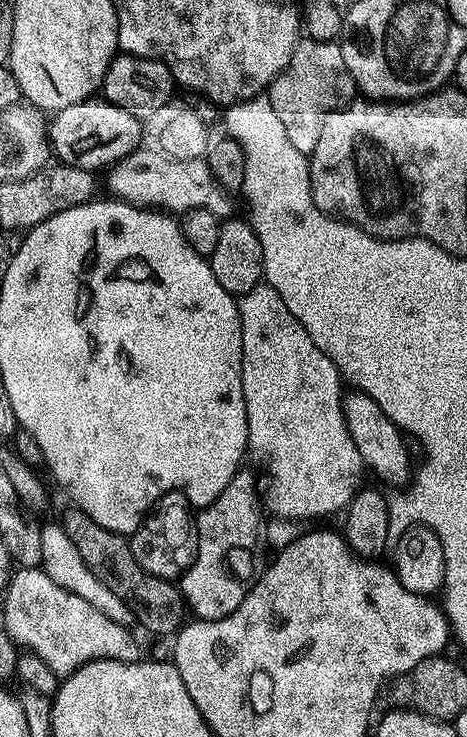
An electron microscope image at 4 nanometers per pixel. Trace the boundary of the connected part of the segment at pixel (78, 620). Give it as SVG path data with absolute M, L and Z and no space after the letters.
M17 567L2 596L2 619L13 641L38 654L58 677L69 676L92 660L121 660L132 664L141 659L140 644L132 637L131 627L106 618L102 610L94 610L94 606L78 598L78 594L62 590L62 586L54 583L41 567Z

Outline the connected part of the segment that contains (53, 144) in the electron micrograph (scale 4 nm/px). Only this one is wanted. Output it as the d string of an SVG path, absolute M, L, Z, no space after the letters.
M89 98L74 106L66 106L55 113L51 120L46 128L51 151L59 163L69 164L75 168L107 169L109 166L119 164L142 144L141 117L122 110L103 98Z

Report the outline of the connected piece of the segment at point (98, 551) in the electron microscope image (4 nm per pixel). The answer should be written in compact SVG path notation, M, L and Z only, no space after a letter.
M72 506L69 509L62 517L62 523L66 534L70 534L70 542L74 542L78 554L82 554L82 562L94 570L96 577L106 582L106 586L110 586L110 590L114 590L114 594L130 606L133 621L156 636L171 637L179 632L186 620L186 601L179 587L171 580L163 580L142 570L142 566L138 566L138 558L134 558L130 550L127 535L98 526L98 522L94 522L94 518L80 508Z

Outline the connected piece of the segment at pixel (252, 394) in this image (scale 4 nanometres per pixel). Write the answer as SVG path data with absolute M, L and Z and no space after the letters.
M261 282L254 290L250 290L245 296L239 297L240 325L242 326L242 394L246 402L246 418L248 419L248 446L251 455L256 455L260 468L264 471L262 476L262 504L273 517L285 522L301 522L300 520L312 520L315 516L328 516L331 512L344 510L360 491L365 483L366 469L362 462L362 454L358 454L358 446L354 446L354 438L350 438L350 430L344 417L344 397L346 395L346 384L342 379L338 366L314 346L310 334L286 310L286 302L278 298L278 294L267 282Z

